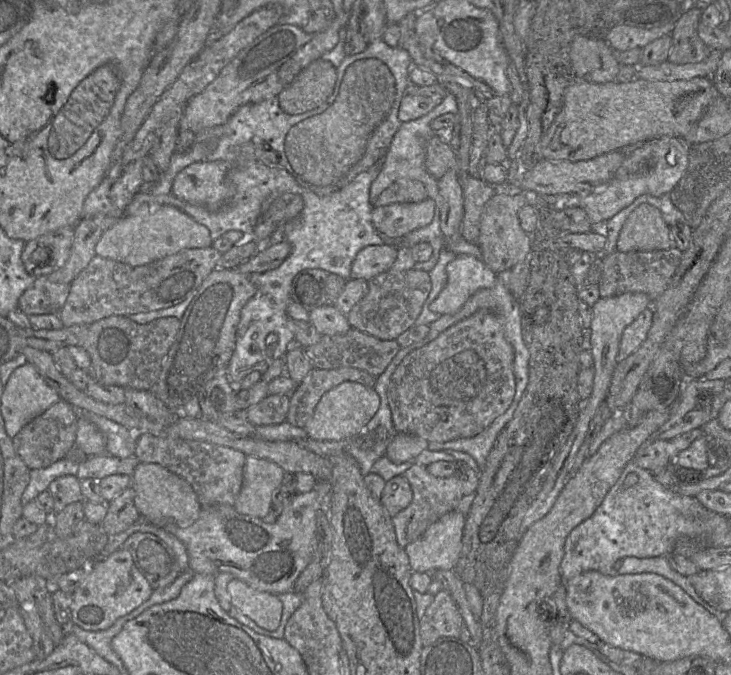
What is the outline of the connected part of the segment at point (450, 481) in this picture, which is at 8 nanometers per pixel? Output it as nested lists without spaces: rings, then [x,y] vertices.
[[[414,461],[402,476],[409,482],[413,498],[408,507],[392,518],[392,523],[398,544],[405,548],[409,543],[421,537],[433,523],[445,514],[456,510],[464,495],[456,474],[447,478],[438,478],[431,475],[426,470],[426,466],[421,466]]]

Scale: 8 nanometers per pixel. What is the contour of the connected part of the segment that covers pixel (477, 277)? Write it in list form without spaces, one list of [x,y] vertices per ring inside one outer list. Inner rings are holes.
[[[457,255],[447,265],[446,272],[444,288],[429,305],[432,312],[441,316],[456,313],[474,293],[496,282],[496,274],[483,260],[469,255]]]

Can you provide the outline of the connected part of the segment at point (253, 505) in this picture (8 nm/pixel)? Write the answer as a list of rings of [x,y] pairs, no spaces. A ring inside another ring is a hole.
[[[247,456],[243,485],[234,504],[240,514],[263,519],[272,508],[273,492],[280,486],[284,470],[276,463]]]

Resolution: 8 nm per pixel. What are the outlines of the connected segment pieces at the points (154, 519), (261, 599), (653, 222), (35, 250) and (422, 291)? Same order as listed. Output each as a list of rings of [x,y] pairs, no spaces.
[[[140,463],[132,475],[135,491],[134,504],[141,517],[149,523],[163,528],[168,523],[188,526],[200,514],[201,505],[192,486],[182,477],[156,463]]]
[[[242,580],[228,584],[231,605],[253,620],[259,627],[276,631],[282,618],[283,604],[273,593],[258,591]]]
[[[643,203],[624,222],[617,239],[617,252],[668,250],[676,247],[661,212]]]
[[[61,227],[26,242],[21,260],[27,273],[38,278],[63,267],[70,256],[74,228]]]
[[[411,269],[403,272],[384,272],[367,281],[368,293],[347,315],[351,328],[380,340],[396,340],[415,325],[431,290],[429,272]]]

